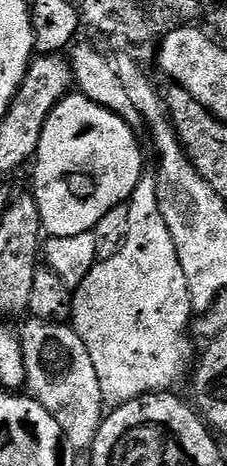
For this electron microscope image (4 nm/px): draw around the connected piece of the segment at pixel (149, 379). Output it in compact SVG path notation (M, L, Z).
M144 176L141 179L131 193L130 206L131 211L127 214L127 239L123 247L107 259L104 257L96 261L87 277L82 279L83 291L78 291L73 315L73 325L85 340L93 362L99 368L103 391L115 404L132 402L143 394L170 391L171 382L185 377L195 358L192 335L186 334L186 330L190 331L193 326L191 285L179 259L175 238L167 227L167 221L163 219L159 184L154 177Z

